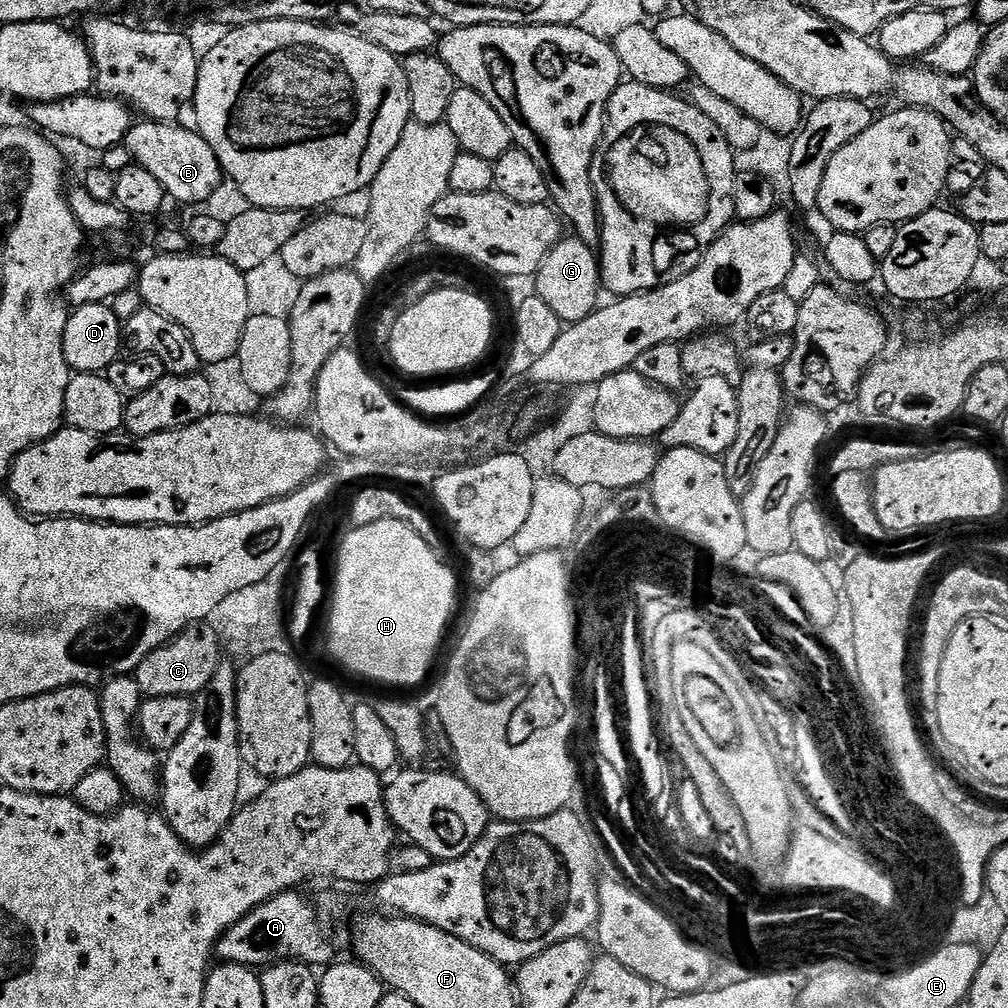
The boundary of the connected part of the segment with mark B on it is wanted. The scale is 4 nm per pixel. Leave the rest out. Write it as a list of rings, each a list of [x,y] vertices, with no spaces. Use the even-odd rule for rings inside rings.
[[[145,119],[140,123],[133,127],[123,143],[130,150],[133,161],[150,170],[150,174],[162,182],[165,193],[171,199],[173,196],[184,204],[203,205],[218,190],[222,181],[220,162],[211,146],[199,131],[191,127],[179,128],[181,125],[176,122]]]

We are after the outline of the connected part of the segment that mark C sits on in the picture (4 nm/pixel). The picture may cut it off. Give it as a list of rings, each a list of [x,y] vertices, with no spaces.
[[[193,626],[168,641],[163,648],[155,648],[134,673],[145,697],[187,696],[195,697],[214,678],[222,663],[222,645],[211,627]]]

